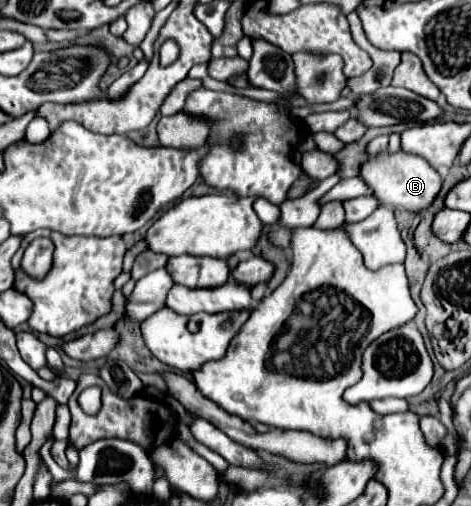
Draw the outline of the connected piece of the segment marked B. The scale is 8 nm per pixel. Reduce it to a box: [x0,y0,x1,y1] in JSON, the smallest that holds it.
[361,151,443,213]

